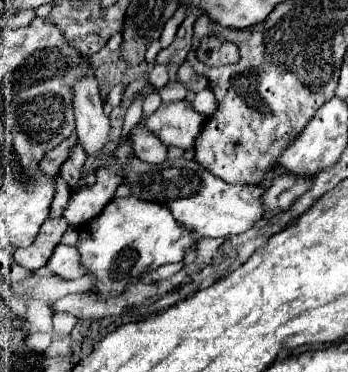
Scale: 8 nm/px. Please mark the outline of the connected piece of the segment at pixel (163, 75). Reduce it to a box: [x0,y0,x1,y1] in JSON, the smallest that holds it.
[149,64,169,88]

